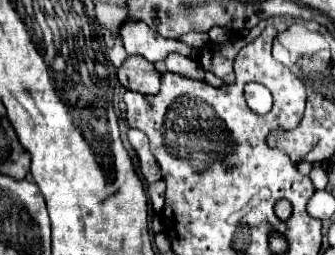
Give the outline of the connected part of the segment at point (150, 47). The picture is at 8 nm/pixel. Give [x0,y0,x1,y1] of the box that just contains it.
[121,19,197,63]

